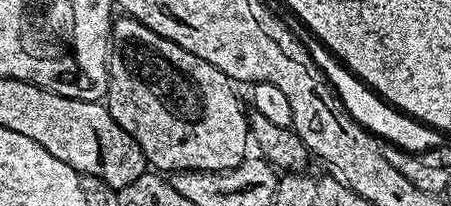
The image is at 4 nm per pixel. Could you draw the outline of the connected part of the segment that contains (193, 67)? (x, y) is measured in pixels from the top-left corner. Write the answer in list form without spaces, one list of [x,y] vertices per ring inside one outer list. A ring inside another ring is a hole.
[[[120,17],[113,22],[106,106],[114,121],[118,121],[118,125],[138,141],[145,160],[151,166],[153,163],[157,172],[225,171],[234,169],[246,158],[250,151],[248,115],[235,89],[233,80],[228,79],[226,73],[214,69],[210,61],[202,61],[202,57],[186,53],[182,45],[174,45],[174,41],[166,41],[166,37],[158,37],[158,33],[146,29],[146,25],[137,19]]]

